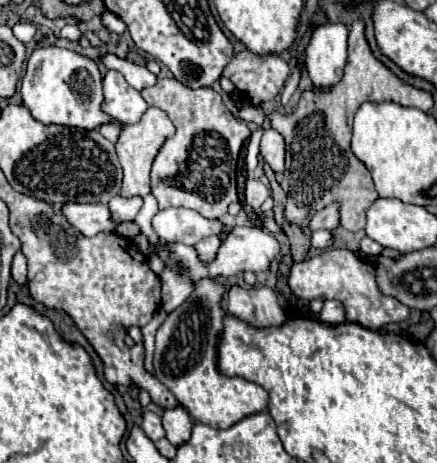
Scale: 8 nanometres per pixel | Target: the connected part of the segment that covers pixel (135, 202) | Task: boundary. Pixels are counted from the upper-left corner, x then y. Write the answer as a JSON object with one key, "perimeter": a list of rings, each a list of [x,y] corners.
{"perimeter":[[[113,197],[109,201],[109,209],[111,209],[111,215],[117,223],[121,221],[131,221],[135,219],[135,215],[139,213],[143,205],[143,199],[141,197]]]}

